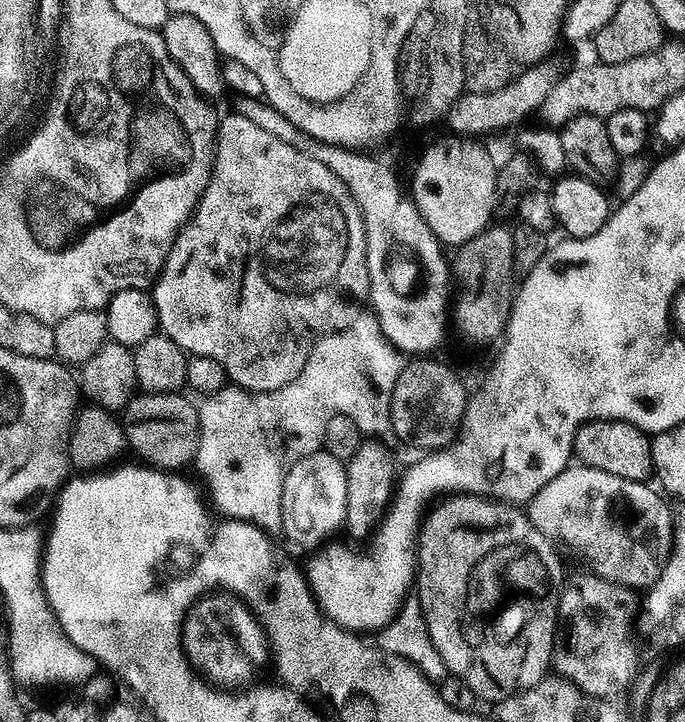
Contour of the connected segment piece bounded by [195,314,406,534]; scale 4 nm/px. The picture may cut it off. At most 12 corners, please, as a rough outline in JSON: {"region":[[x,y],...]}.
{"region":[[375,315],[273,392],[199,401],[195,463],[225,517],[276,534],[326,422],[392,431],[406,360]]}

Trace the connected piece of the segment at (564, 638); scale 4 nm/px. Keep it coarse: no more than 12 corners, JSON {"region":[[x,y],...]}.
{"region":[[595,574],[561,591],[551,667],[616,698],[638,669],[633,589]]}

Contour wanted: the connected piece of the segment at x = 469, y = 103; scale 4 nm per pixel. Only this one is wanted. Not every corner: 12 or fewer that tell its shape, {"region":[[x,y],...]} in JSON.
{"region":[[541,62],[459,96],[449,133],[484,138],[539,113],[558,73]]}

